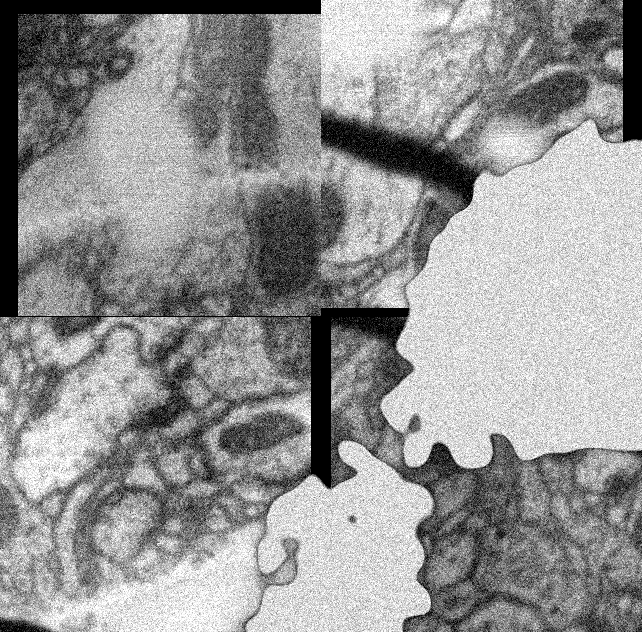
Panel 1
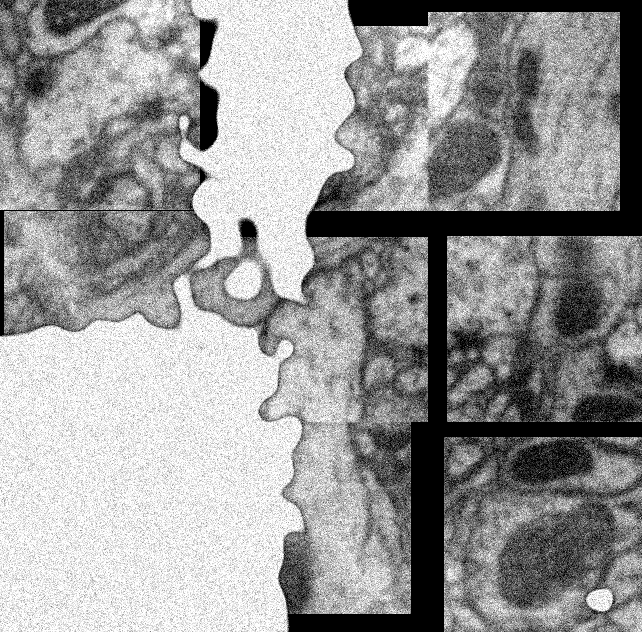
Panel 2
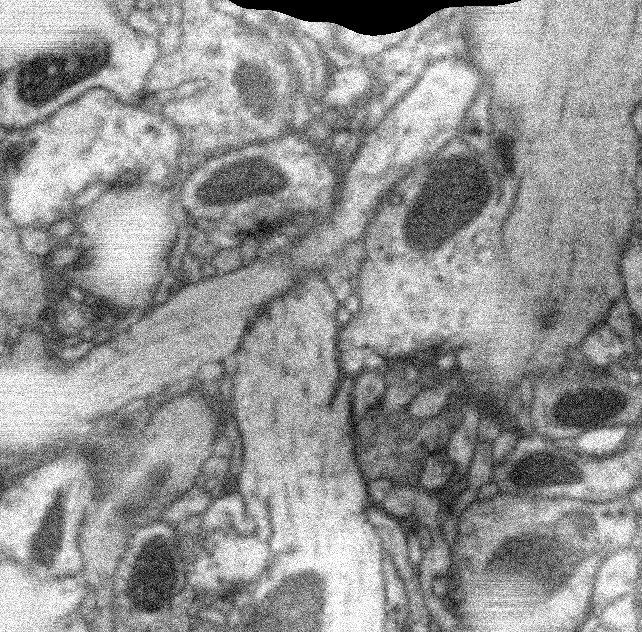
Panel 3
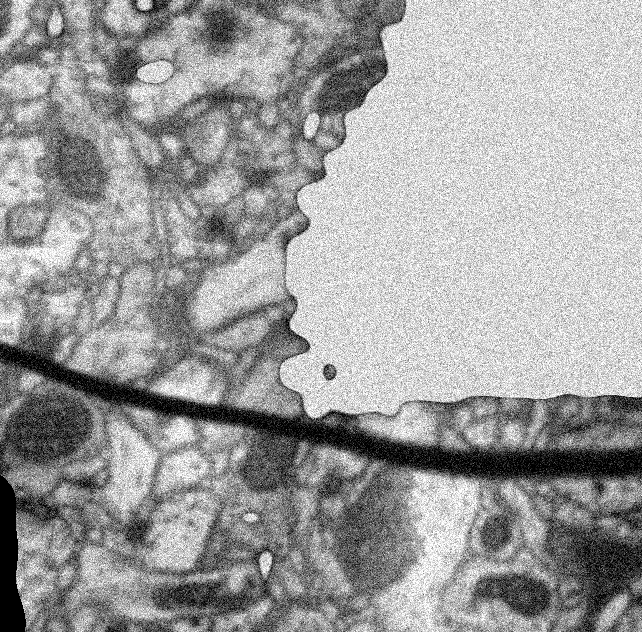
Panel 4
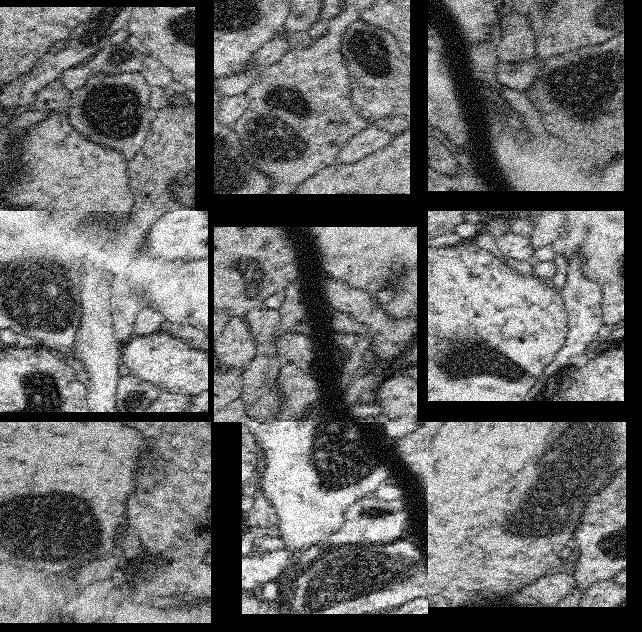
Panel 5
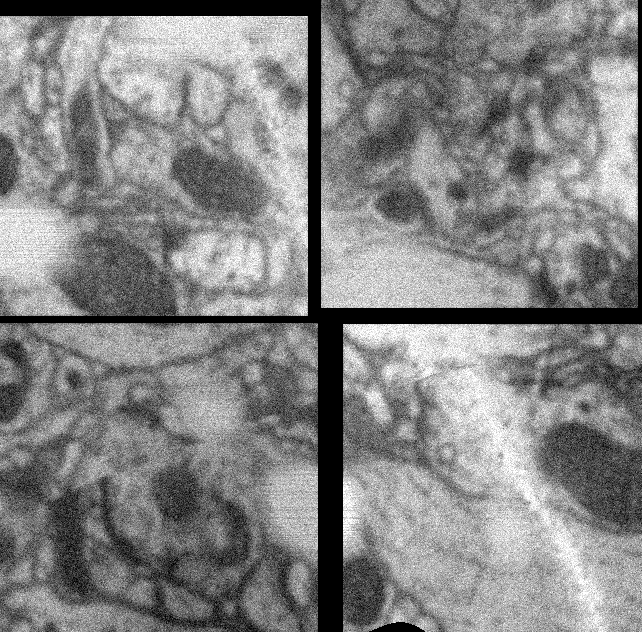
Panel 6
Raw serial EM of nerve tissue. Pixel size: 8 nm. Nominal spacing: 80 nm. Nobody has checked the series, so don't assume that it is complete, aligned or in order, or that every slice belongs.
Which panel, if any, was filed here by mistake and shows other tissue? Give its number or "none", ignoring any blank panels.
5

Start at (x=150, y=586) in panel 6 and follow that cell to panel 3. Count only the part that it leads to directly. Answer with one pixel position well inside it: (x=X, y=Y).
(x=621, y=617)

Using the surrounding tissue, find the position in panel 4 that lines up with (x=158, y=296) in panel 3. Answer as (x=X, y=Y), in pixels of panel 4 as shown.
(x=269, y=216)

